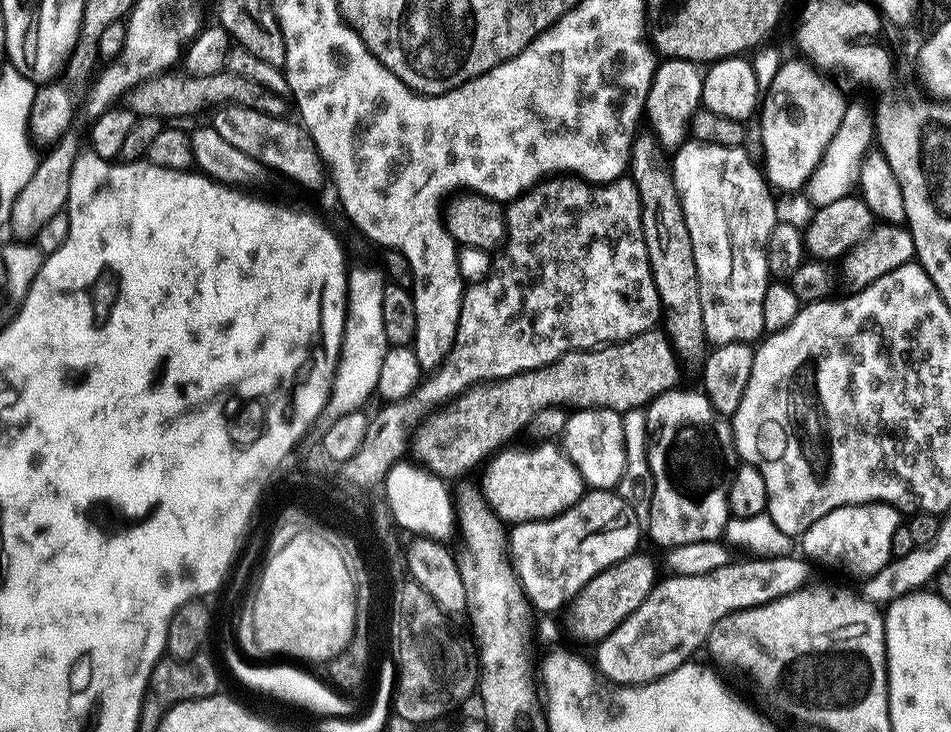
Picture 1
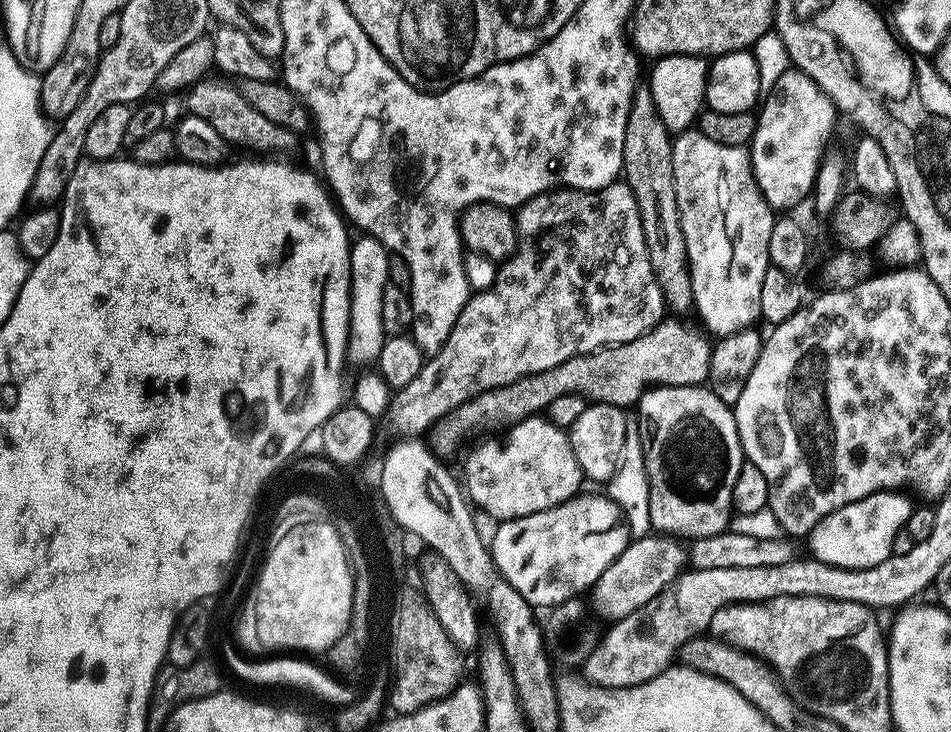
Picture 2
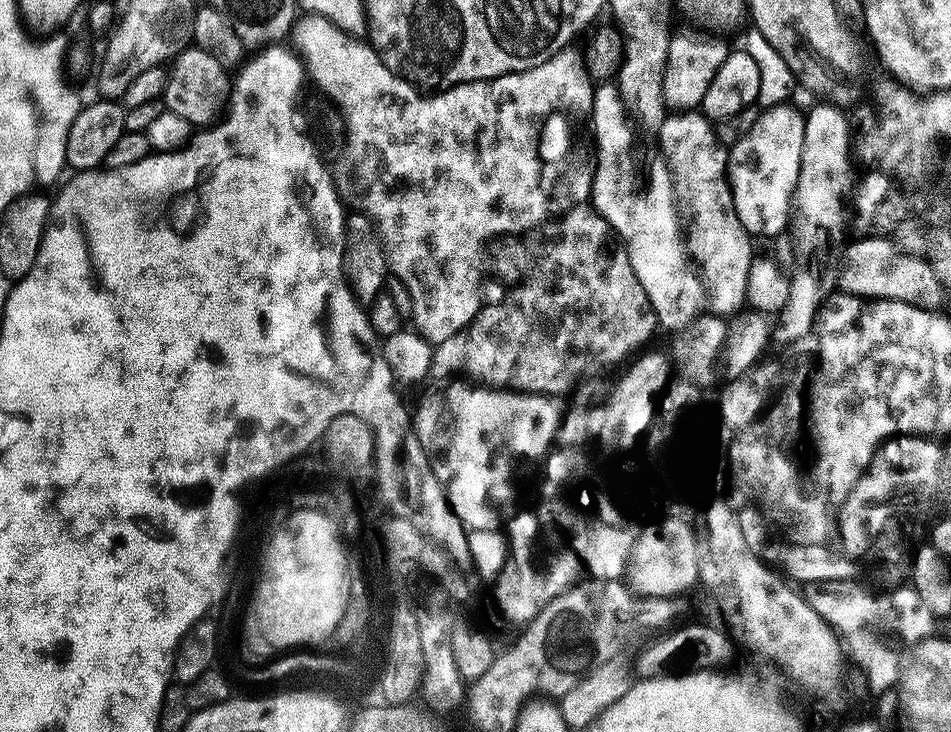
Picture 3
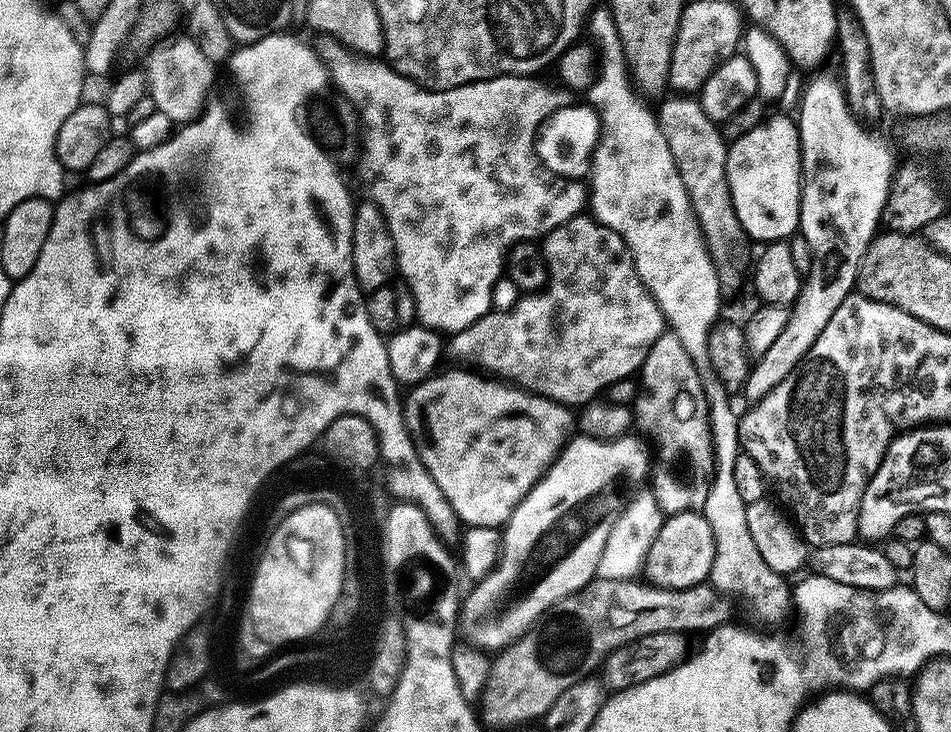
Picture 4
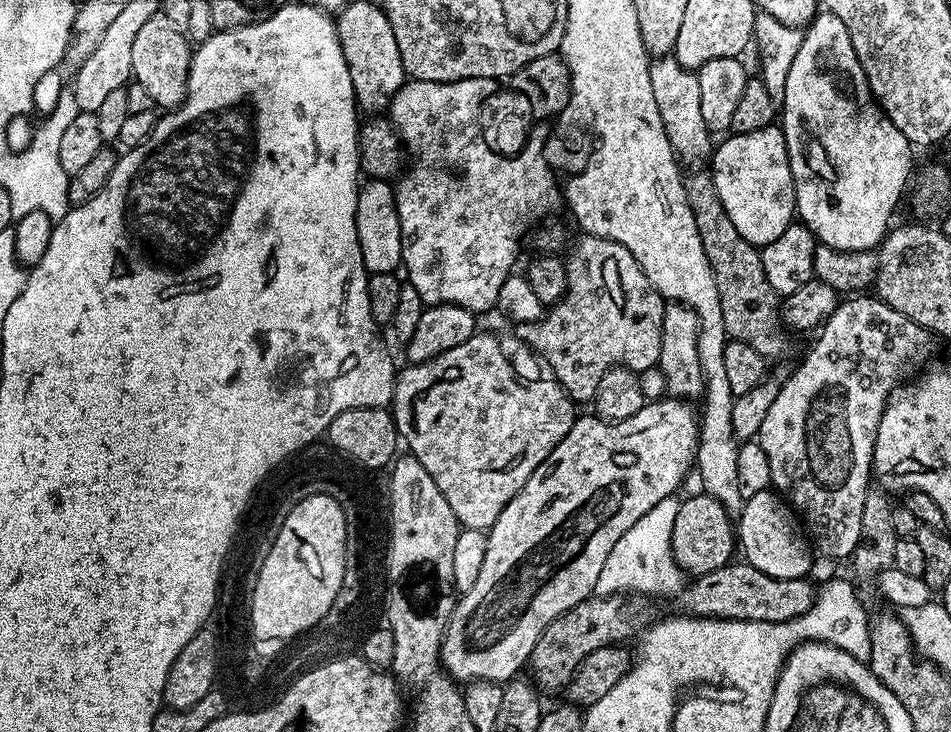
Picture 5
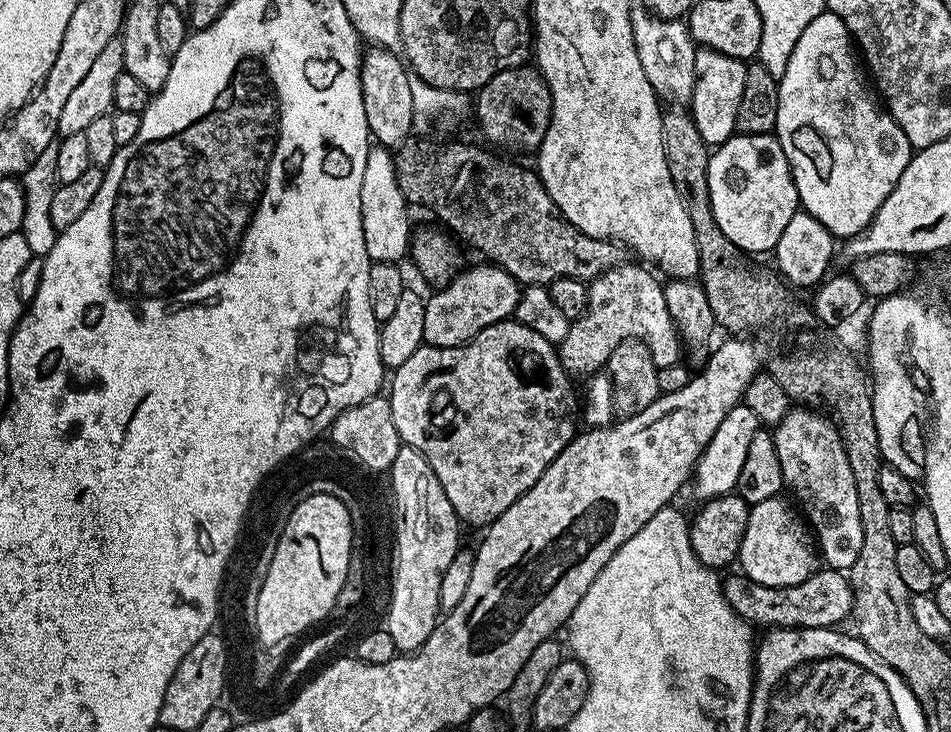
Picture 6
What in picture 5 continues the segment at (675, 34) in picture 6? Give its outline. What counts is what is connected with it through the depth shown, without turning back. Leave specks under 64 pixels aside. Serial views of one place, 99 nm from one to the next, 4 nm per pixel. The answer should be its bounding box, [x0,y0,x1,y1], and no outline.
[648,54,714,166]

